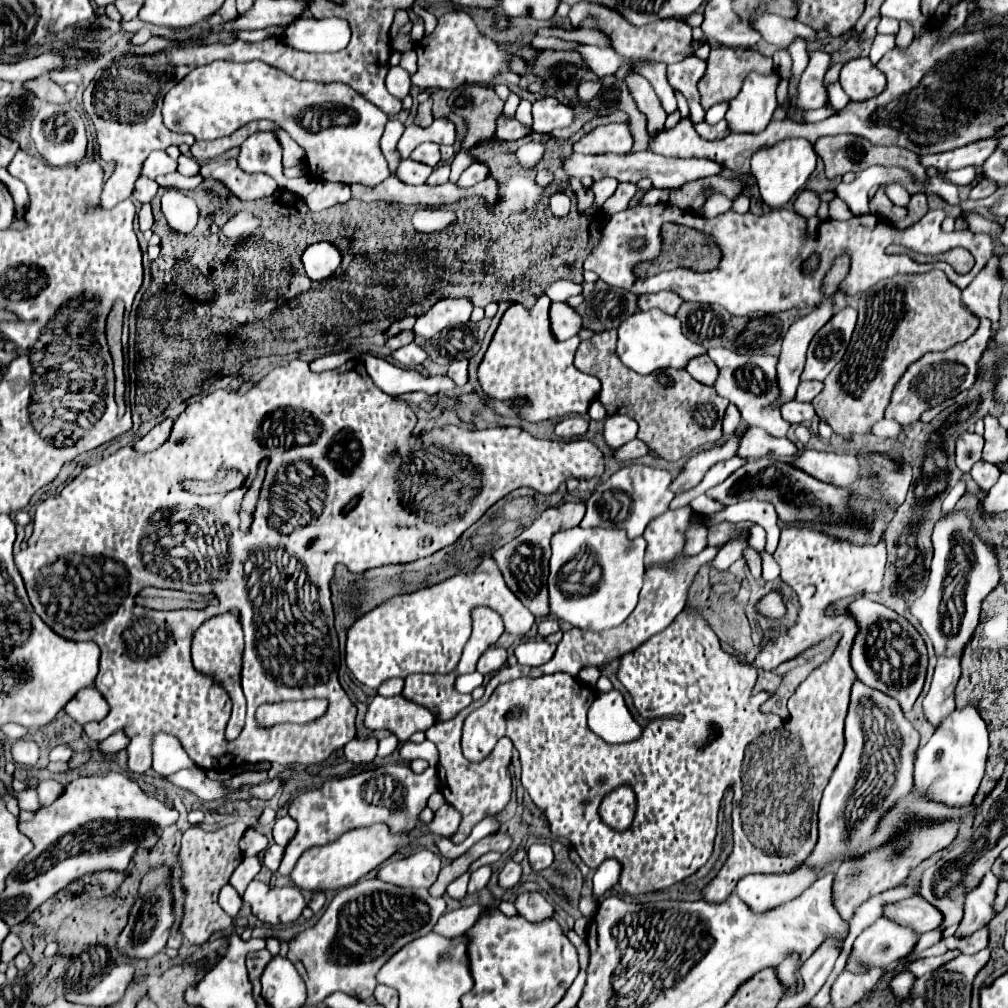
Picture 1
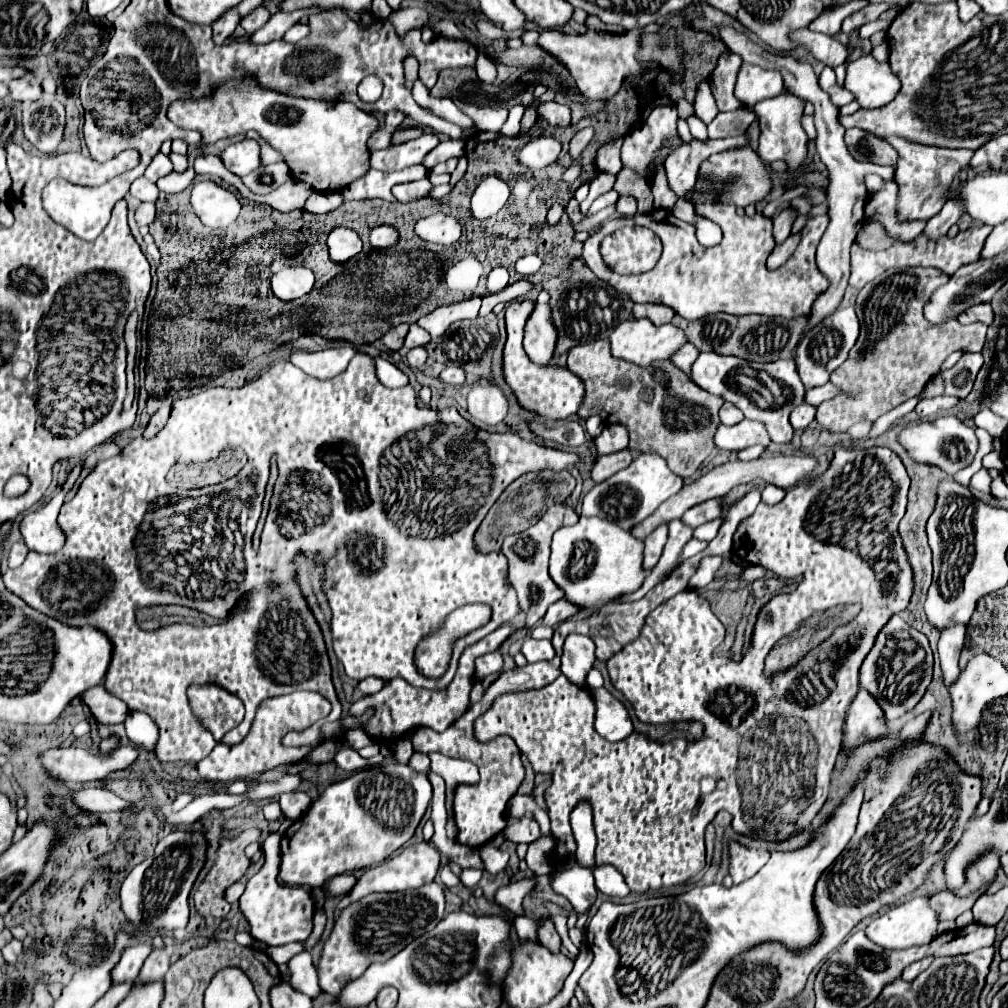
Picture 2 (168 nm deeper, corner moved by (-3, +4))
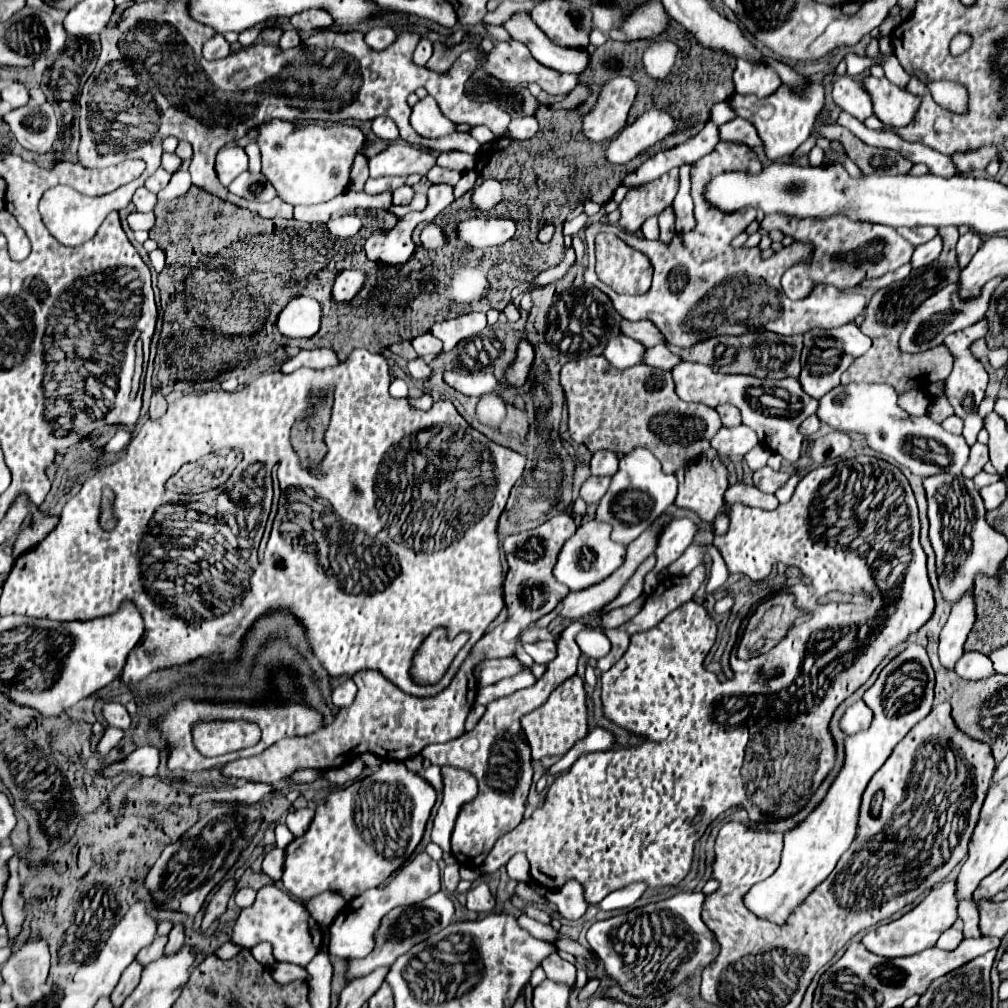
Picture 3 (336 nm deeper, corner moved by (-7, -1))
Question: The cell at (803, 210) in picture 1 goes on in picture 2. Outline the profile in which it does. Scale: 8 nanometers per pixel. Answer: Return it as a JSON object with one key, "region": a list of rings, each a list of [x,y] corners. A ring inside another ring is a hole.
{"region":[[[787,206],[787,208],[779,208],[773,214],[773,218],[775,218],[775,242],[781,244],[791,236],[791,228],[793,228],[793,222],[797,220],[797,212],[791,206]]]}

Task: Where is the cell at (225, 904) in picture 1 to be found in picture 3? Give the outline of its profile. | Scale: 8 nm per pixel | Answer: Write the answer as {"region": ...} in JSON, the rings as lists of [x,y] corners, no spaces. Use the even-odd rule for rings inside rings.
{"region":[[[243,887],[243,889],[239,889],[237,895],[235,895],[235,903],[237,903],[241,909],[251,907],[253,901],[255,901],[255,895],[257,895],[255,889],[251,889],[251,887]]]}

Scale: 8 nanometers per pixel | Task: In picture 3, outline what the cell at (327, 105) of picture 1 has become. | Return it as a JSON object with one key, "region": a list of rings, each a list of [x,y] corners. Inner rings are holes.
{"region":[[[271,121],[259,127],[257,145],[261,149],[261,161],[267,181],[277,191],[277,197],[289,205],[315,205],[329,201],[349,187],[351,163],[365,141],[357,127],[343,123],[305,123],[293,125],[289,121]]]}

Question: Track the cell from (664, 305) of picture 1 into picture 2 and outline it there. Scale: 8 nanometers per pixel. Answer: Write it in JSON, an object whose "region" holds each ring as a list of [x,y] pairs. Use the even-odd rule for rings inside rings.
{"region":[[[635,304],[633,306],[633,316],[635,318],[649,318],[653,324],[667,324],[675,316],[675,310],[665,306],[665,304]]]}

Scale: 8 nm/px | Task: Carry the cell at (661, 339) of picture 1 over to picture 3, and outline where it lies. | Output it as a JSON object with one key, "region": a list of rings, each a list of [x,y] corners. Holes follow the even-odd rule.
{"region":[[[617,335],[607,343],[607,347],[601,355],[609,361],[609,365],[613,365],[617,369],[627,369],[627,367],[633,367],[643,361],[643,351],[645,351],[643,345],[631,341],[631,337]]]}

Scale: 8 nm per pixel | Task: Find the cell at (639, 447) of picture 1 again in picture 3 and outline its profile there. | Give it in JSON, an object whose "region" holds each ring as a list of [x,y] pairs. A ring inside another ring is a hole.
{"region":[[[589,477],[589,479],[583,483],[583,487],[581,487],[581,493],[579,493],[581,499],[583,499],[587,505],[597,503],[597,501],[603,497],[603,493],[607,491],[609,481],[611,481],[611,477]]]}

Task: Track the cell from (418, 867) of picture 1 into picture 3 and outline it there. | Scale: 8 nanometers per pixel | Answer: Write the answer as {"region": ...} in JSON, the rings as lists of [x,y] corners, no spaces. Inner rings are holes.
{"region":[[[419,853],[409,863],[405,863],[401,869],[397,869],[383,887],[367,889],[367,893],[363,893],[361,897],[357,897],[355,901],[351,901],[343,907],[343,911],[335,917],[333,925],[329,927],[329,935],[331,935],[329,953],[335,957],[341,957],[341,959],[367,957],[371,953],[371,949],[375,947],[375,933],[379,929],[379,923],[391,909],[395,909],[399,905],[415,905],[439,891],[441,891],[439,865],[427,853]]]}

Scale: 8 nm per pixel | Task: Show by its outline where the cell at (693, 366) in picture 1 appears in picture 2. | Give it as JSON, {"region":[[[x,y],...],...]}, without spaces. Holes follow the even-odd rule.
{"region":[[[685,344],[685,348],[679,348],[679,352],[675,352],[675,356],[673,356],[671,362],[673,362],[677,368],[681,368],[683,372],[691,374],[691,366],[695,364],[697,356],[699,356],[699,350],[697,350],[693,344]]]}

